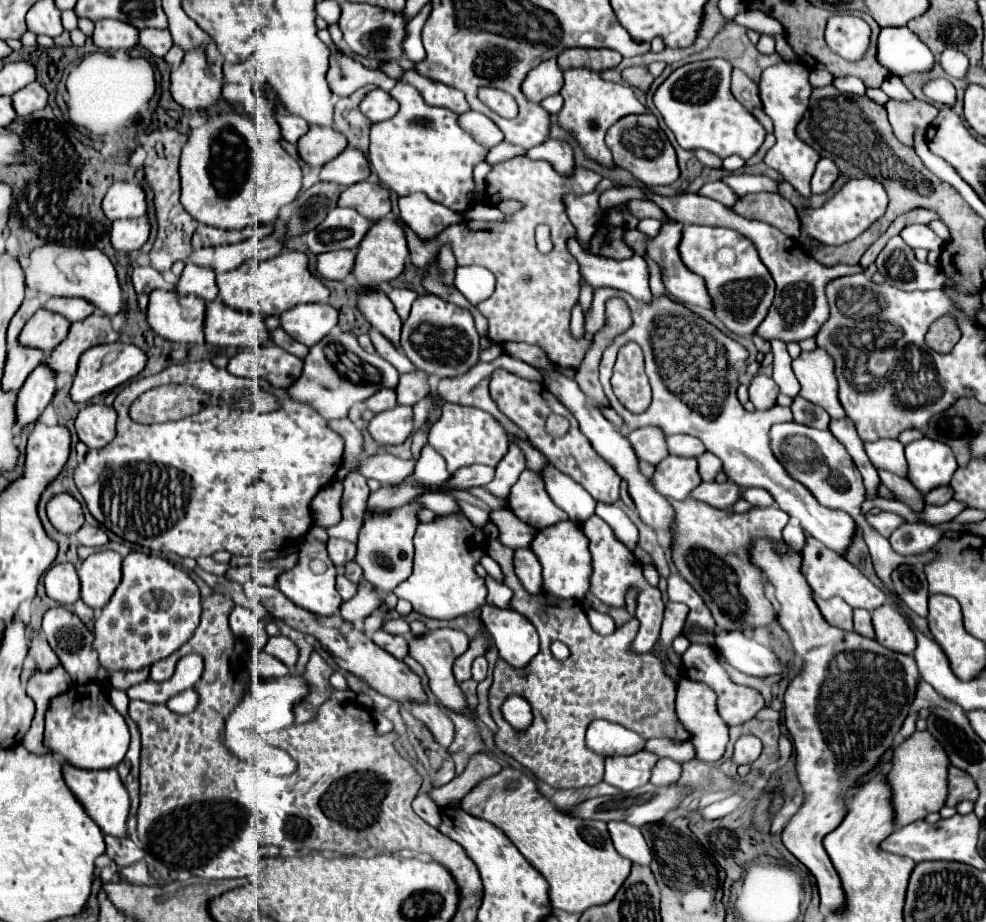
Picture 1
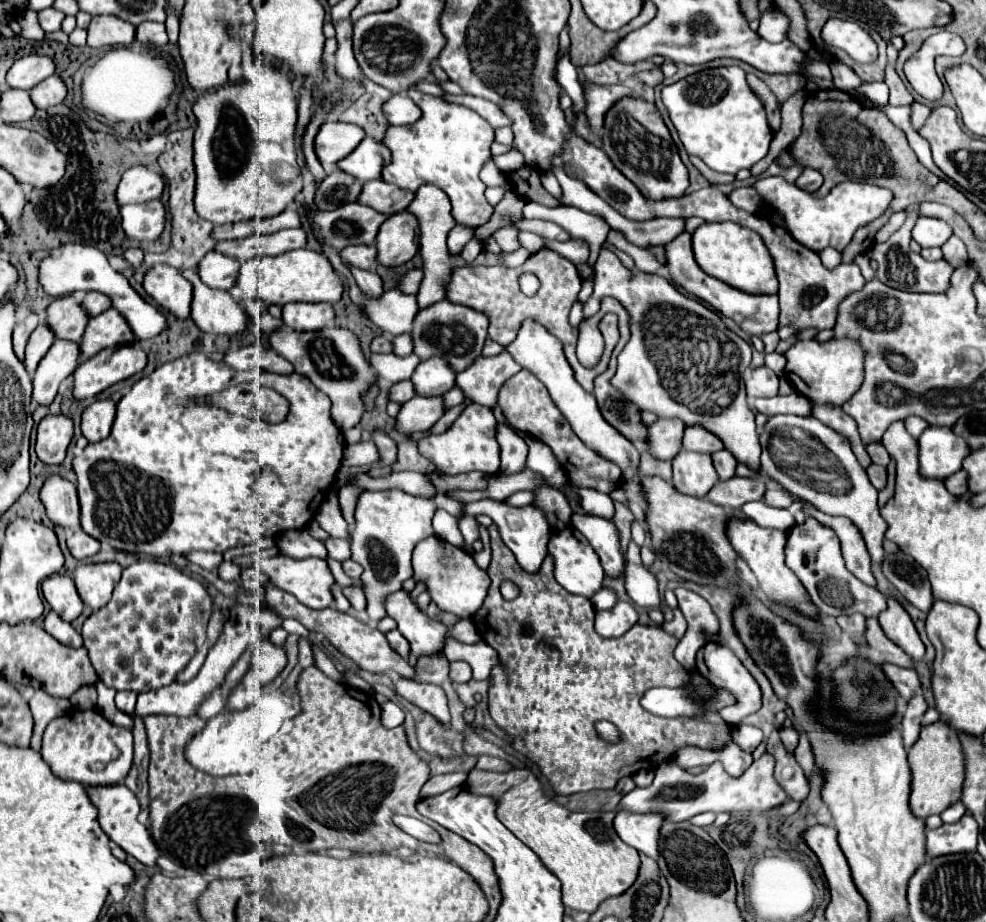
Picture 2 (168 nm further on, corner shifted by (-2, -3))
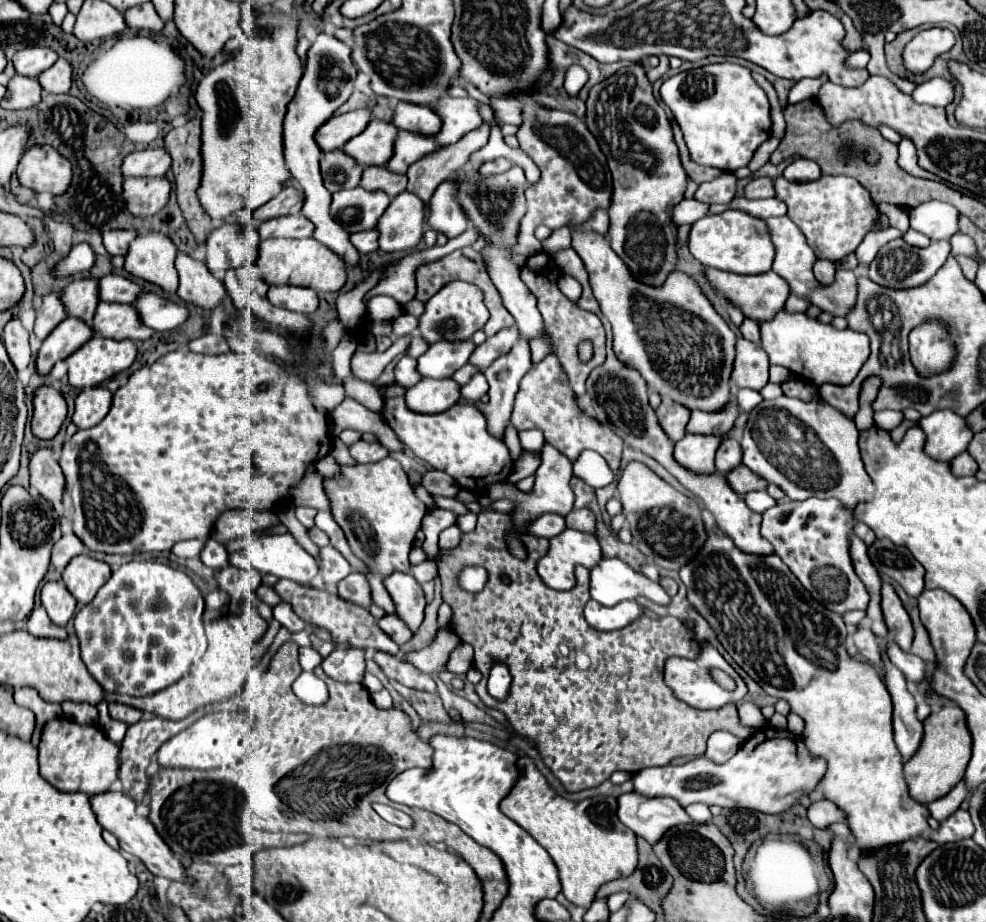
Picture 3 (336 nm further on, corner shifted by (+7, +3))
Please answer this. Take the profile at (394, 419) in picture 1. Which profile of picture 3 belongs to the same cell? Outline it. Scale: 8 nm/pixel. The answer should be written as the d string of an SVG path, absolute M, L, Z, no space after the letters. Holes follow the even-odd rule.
M422 378L416 386L408 388L404 394L408 410L418 414L438 414L448 410L460 398L460 388L452 378L432 380Z

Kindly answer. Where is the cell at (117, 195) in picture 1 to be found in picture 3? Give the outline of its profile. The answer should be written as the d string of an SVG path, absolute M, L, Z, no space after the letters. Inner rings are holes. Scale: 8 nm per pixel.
M148 148L140 152L132 152L122 162L122 176L124 178L158 178L164 176L170 168L170 156L164 148Z

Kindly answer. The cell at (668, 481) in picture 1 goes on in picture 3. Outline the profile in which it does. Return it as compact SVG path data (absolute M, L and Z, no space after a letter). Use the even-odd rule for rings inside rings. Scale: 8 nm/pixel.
M686 434L674 446L674 458L680 466L694 474L712 474L714 472L714 454L720 446L722 438L718 436L702 436L702 434Z

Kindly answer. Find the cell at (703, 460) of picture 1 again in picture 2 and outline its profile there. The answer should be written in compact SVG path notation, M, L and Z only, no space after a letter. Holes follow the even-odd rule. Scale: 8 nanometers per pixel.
M719 450L713 454L713 462L717 468L717 474L721 480L729 480L735 476L735 468L737 468L737 460L729 450Z

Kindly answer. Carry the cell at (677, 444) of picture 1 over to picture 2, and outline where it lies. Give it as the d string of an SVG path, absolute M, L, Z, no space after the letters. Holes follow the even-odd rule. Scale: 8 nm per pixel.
M687 426L685 436L683 436L683 448L695 450L695 452L717 452L717 450L723 450L725 446L709 430L701 426Z

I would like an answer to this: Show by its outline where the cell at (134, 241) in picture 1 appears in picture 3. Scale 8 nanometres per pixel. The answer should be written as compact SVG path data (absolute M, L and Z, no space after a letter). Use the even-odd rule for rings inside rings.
M126 178L122 186L122 200L134 218L148 218L158 214L170 196L170 182L166 178Z

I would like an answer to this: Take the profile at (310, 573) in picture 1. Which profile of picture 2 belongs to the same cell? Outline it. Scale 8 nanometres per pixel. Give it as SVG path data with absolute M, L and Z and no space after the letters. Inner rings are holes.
M277 554L273 558L259 558L257 568L281 590L293 594L301 604L307 604L309 608L329 608L333 606L333 596L331 596L331 586L335 584L331 570L325 560L321 558L305 558L305 560L295 560L283 554Z

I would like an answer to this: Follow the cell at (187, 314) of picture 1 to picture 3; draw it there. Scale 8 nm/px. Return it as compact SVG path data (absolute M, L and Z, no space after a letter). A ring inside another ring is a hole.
M142 232L124 256L128 270L134 278L160 286L166 294L176 294L178 274L174 268L176 246L168 236L156 232Z

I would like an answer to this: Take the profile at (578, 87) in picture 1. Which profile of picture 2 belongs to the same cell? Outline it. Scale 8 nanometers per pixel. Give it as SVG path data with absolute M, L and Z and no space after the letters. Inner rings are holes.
M611 86L611 88L587 88L587 118L591 124L591 130L595 134L601 134L603 128L603 116L611 104L623 96L631 96L633 92L625 86Z

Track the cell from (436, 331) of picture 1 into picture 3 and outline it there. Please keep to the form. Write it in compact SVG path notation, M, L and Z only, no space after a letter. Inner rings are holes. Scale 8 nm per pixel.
M450 282L424 304L424 314L418 320L418 330L428 344L440 340L460 342L470 340L470 336L476 330L482 330L486 320L488 320L488 308L482 302L482 292L468 282Z

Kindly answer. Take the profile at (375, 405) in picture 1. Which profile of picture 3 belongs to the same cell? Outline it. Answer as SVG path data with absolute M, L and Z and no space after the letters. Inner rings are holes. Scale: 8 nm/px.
M402 358L394 368L394 376L396 376L398 386L412 388L420 380L420 374L416 372L416 360L414 358Z

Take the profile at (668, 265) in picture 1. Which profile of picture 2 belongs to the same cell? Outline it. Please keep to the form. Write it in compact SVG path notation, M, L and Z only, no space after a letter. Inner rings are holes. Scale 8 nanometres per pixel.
M683 232L681 236L677 236L673 242L669 242L667 246L667 268L669 268L669 276L671 280L683 288L683 292L687 294L695 294L701 302L709 304L711 308L715 308L719 314L735 320L745 332L749 334L765 334L765 332L773 332L779 326L779 302L777 302L777 294L749 294L743 290L737 290L709 274L705 274L699 264L693 258L693 248L691 248L691 234Z

